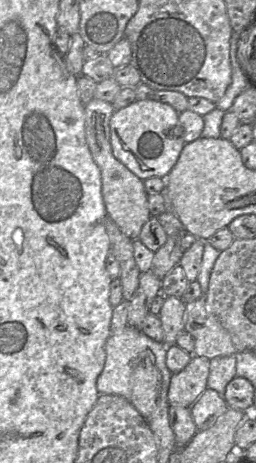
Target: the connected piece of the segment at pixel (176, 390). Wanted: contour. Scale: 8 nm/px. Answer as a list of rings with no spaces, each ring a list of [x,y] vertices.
[[[193,355],[189,364],[171,376],[168,389],[169,405],[191,407],[207,389],[210,359]]]

